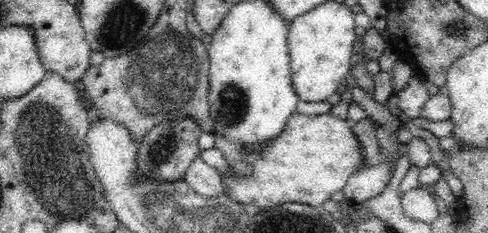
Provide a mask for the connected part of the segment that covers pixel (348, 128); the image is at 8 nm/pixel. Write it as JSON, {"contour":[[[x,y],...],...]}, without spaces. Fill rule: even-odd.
{"contour":[[[295,112],[287,120],[283,130],[275,138],[265,141],[261,148],[239,148],[241,162],[251,171],[248,174],[239,173],[230,167],[232,173],[220,173],[223,178],[224,195],[241,204],[255,204],[263,210],[277,207],[289,202],[307,204],[311,207],[321,205],[333,192],[342,190],[352,172],[363,169],[363,155],[359,142],[353,137],[351,121],[339,120],[329,114],[320,116],[307,116]]]}

